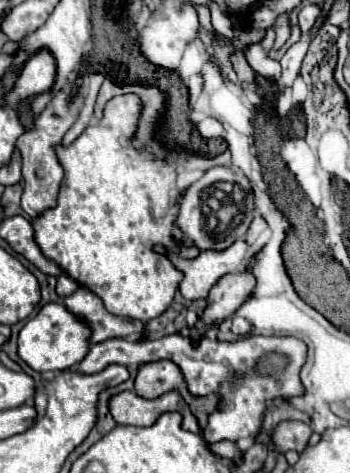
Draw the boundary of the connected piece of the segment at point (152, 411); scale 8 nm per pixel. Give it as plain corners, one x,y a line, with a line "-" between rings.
121,391
109,399
109,411
115,423
119,425
137,425
137,427
149,427
157,421
159,415
167,411
179,411
183,421
183,429
199,433
197,419
191,415
185,401
179,397
177,391
167,391
159,395
157,399
143,399
135,395
133,391

